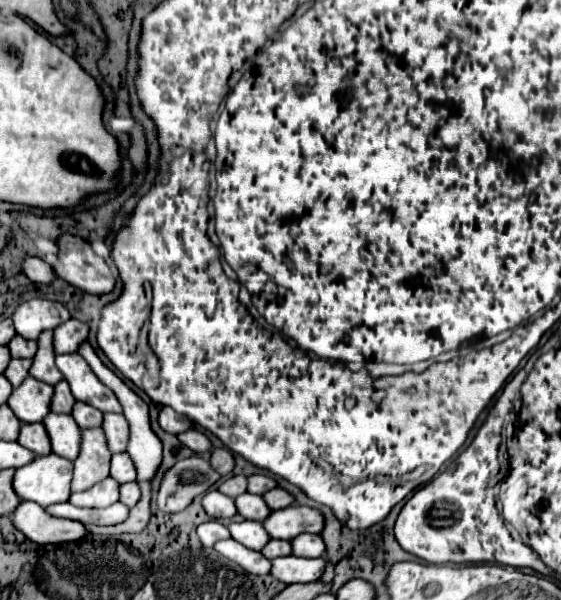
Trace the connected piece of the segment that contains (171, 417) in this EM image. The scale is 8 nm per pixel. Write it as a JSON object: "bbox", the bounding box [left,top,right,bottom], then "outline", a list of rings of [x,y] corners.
{"bbox":[158,407,190,435],"outline":[[[162,407],[160,415],[158,415],[158,425],[160,425],[164,431],[174,433],[174,435],[190,429],[190,421],[188,421],[184,415],[180,415],[180,413],[176,413],[174,409],[170,409],[170,407]]]}

